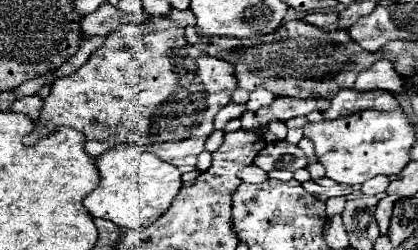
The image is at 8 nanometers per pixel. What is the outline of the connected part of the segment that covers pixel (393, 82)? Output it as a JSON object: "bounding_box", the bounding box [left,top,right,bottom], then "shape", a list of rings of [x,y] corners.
{"bounding_box":[354,59,402,93],"shape":[[[388,59],[376,61],[370,69],[358,73],[354,89],[358,91],[370,91],[370,89],[382,89],[390,93],[402,93],[402,77],[396,73],[394,65]]]}

